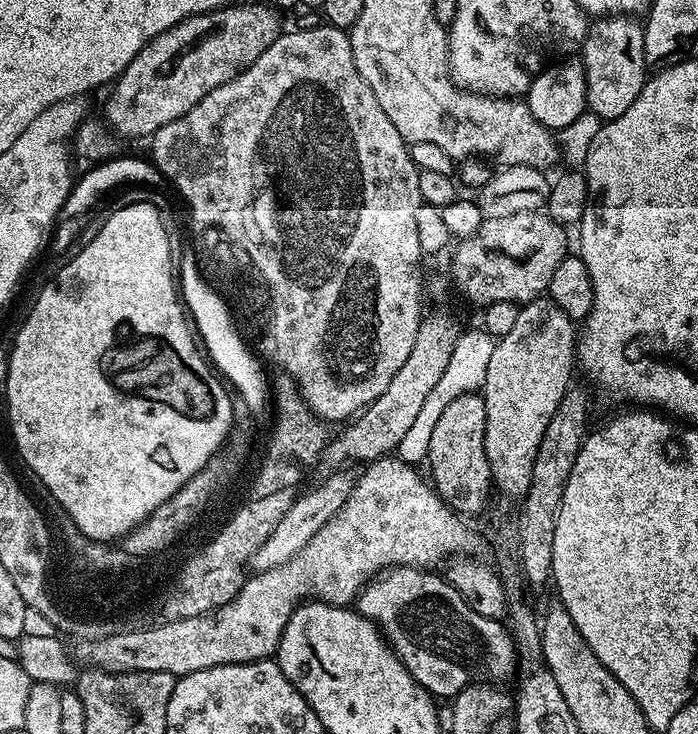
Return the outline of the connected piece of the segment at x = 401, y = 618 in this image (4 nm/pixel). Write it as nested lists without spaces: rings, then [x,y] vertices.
[[[389,568],[365,584],[354,601],[355,611],[380,629],[409,674],[433,697],[455,698],[468,684],[501,682],[511,672],[513,675],[518,668],[518,657],[512,633],[501,621],[474,614],[474,610],[466,606],[462,594],[458,594],[458,590],[454,590],[454,586],[450,586],[443,575],[436,574],[435,571],[422,568]]]

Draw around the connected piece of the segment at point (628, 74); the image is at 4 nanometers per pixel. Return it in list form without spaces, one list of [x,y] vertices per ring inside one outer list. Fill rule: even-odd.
[[[602,16],[588,25],[582,63],[586,74],[587,111],[607,122],[626,114],[642,90],[650,69],[644,57],[644,30],[639,19],[631,16]]]

